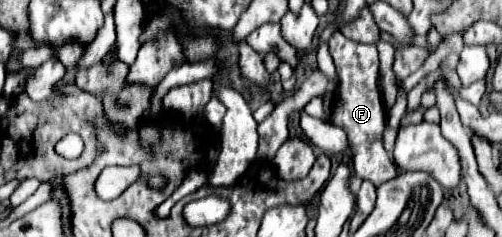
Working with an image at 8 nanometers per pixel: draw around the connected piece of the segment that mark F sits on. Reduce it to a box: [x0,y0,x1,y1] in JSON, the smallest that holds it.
[329,32,397,186]

